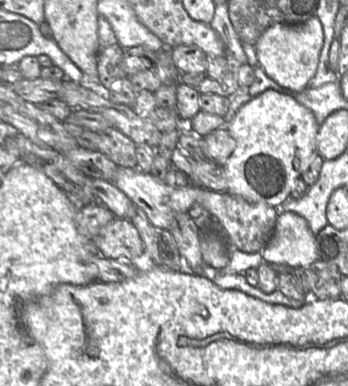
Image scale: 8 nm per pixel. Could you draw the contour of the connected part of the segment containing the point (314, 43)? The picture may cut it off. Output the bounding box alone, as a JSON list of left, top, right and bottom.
[254,16,324,92]

